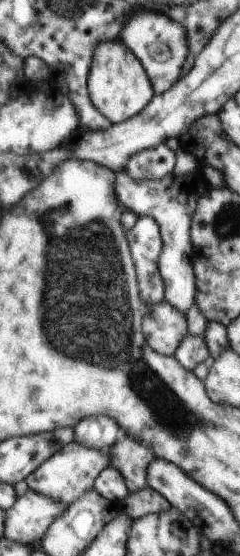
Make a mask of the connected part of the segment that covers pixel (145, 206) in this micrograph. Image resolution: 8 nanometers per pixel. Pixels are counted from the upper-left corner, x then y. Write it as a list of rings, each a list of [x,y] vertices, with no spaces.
[[[202,165],[191,174],[176,174],[174,171],[167,176],[156,179],[135,180],[124,170],[115,173],[115,192],[123,211],[132,211],[138,217],[148,216],[159,225],[163,246],[159,255],[159,272],[164,282],[165,301],[186,315],[195,301],[195,273],[192,265],[191,223],[199,198],[210,191],[205,180]]]

